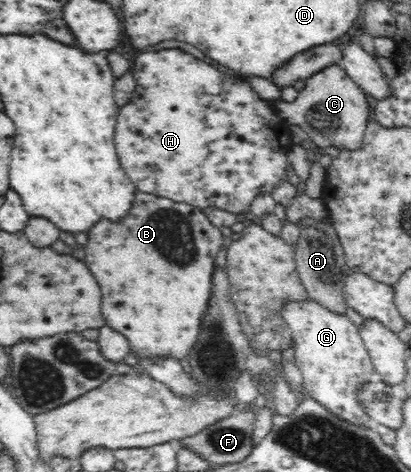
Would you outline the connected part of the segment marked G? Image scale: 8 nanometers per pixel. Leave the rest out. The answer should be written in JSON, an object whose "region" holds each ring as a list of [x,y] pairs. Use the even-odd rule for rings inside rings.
{"region":[[[311,299],[286,302],[281,315],[293,339],[295,363],[303,376],[304,392],[339,419],[371,429],[373,419],[357,400],[357,391],[370,379],[374,365],[358,327],[345,314],[329,311]]]}

